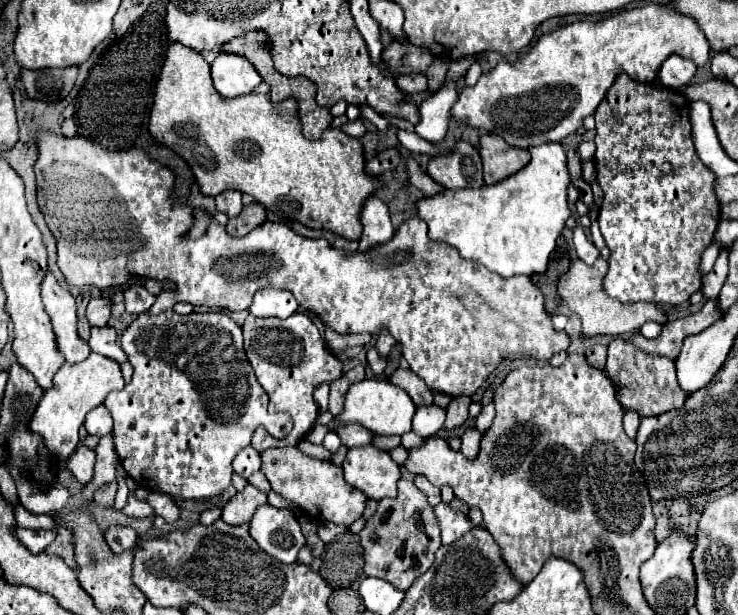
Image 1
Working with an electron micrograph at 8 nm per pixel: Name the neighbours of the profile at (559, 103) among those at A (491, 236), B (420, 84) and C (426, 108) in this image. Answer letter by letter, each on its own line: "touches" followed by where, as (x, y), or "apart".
A: touches (544, 142)
B: apart
C: touches (453, 106)

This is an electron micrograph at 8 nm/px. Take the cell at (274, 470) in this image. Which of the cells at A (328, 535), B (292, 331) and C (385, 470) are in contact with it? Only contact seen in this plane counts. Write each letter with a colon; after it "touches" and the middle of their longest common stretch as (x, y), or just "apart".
A: touches (334, 523)
B: touches (277, 447)
C: touches (351, 484)

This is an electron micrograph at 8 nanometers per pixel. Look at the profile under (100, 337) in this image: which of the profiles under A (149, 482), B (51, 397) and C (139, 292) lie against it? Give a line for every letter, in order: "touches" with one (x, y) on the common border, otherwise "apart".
A: touches (120, 344)
B: touches (102, 354)
C: apart

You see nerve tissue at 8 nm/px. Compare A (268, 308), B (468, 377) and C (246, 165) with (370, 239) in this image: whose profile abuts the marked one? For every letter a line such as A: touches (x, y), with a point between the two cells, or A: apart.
A: apart
B: touches (378, 245)
C: touches (360, 217)

